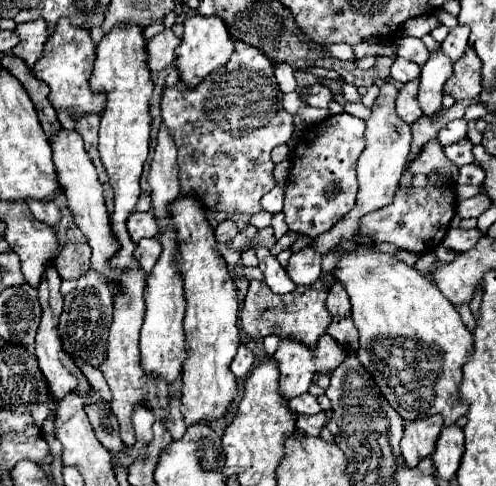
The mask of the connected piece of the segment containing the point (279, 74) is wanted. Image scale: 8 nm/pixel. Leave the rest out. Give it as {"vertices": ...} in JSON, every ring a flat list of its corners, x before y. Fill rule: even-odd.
{"vertices":[[277,65,275,67,275,77,277,77,277,83,279,83,279,89,283,93,291,93,297,89,297,81,293,77,293,69,289,65]]}

